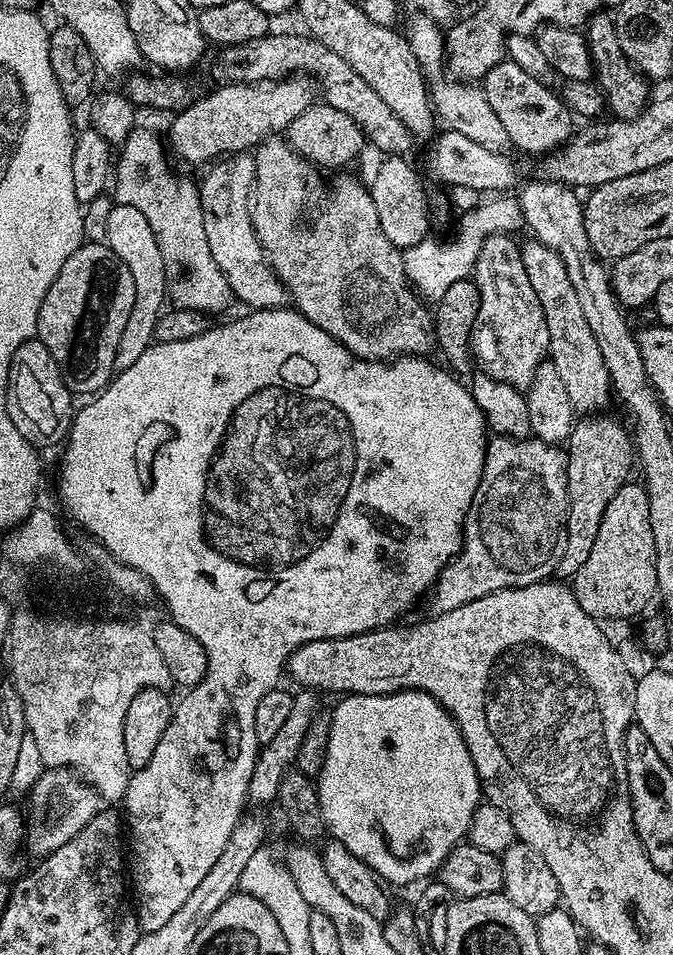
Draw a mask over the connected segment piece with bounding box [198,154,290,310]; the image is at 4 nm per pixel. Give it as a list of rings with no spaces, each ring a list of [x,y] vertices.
[[[236,154],[213,163],[208,170],[204,181],[200,180],[198,184],[206,237],[213,260],[225,275],[233,297],[248,304],[244,306],[252,310],[285,307],[290,297],[268,264],[252,221],[252,193],[256,190],[255,155]]]

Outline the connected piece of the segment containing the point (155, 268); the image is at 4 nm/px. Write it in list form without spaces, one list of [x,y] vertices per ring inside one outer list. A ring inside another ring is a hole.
[[[115,203],[108,215],[106,227],[108,234],[105,243],[120,260],[125,271],[131,274],[135,290],[134,304],[131,306],[133,313],[128,319],[128,330],[122,332],[121,341],[118,342],[118,352],[115,354],[115,369],[120,371],[132,366],[134,358],[141,357],[150,347],[148,340],[152,339],[154,323],[157,322],[157,318],[163,311],[164,305],[162,304],[164,300],[166,302],[168,296],[170,277],[168,278],[166,272],[168,270],[168,263],[163,257],[162,252],[160,252],[150,223],[148,223],[141,210],[132,205]],[[135,330],[140,331],[136,334],[137,342],[132,352],[134,358],[130,356],[126,358],[126,353]]]

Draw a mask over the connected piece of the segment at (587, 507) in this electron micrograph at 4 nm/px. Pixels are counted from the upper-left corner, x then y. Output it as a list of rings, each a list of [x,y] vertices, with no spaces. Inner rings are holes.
[[[588,414],[577,419],[572,431],[566,441],[567,458],[567,521],[566,521],[566,542],[560,555],[560,561],[556,564],[555,575],[560,578],[572,578],[579,567],[586,562],[586,558],[593,549],[595,535],[598,534],[602,514],[611,498],[618,492],[621,486],[627,481],[630,466],[634,464],[635,443],[633,442],[629,429],[622,426],[621,422],[608,414]]]

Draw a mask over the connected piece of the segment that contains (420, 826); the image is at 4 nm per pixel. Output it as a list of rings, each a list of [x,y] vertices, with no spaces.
[[[411,690],[390,692],[381,696],[348,694],[337,700],[340,701],[337,702],[336,708],[331,709],[330,742],[326,746],[324,765],[319,776],[314,780],[325,829],[330,833],[331,839],[342,842],[342,846],[346,846],[346,850],[350,850],[350,854],[354,854],[354,858],[362,858],[362,862],[366,862],[366,866],[378,870],[378,874],[382,874],[382,878],[388,881],[389,885],[412,884],[415,880],[425,879],[424,881],[427,881],[429,878],[435,877],[440,871],[446,854],[450,854],[450,850],[454,850],[457,844],[467,837],[472,816],[482,803],[480,779],[474,770],[470,750],[466,746],[458,726],[452,721],[452,715],[430,694]]]

